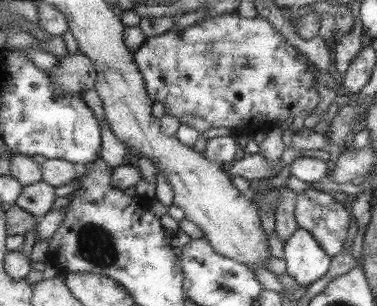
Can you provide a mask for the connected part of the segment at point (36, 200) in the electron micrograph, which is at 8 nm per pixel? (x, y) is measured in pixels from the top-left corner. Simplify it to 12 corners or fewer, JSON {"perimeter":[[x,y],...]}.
{"perimeter":[[42,180],[23,188],[16,203],[41,222],[56,202]]}

